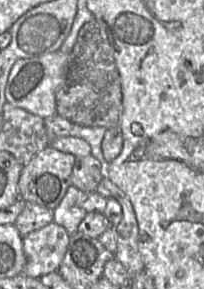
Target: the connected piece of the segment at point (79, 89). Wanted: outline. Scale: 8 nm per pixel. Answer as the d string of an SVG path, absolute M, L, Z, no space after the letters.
M95 18L88 21L70 55L66 81L55 95L57 114L81 126L117 128L122 112L121 80L106 25Z

